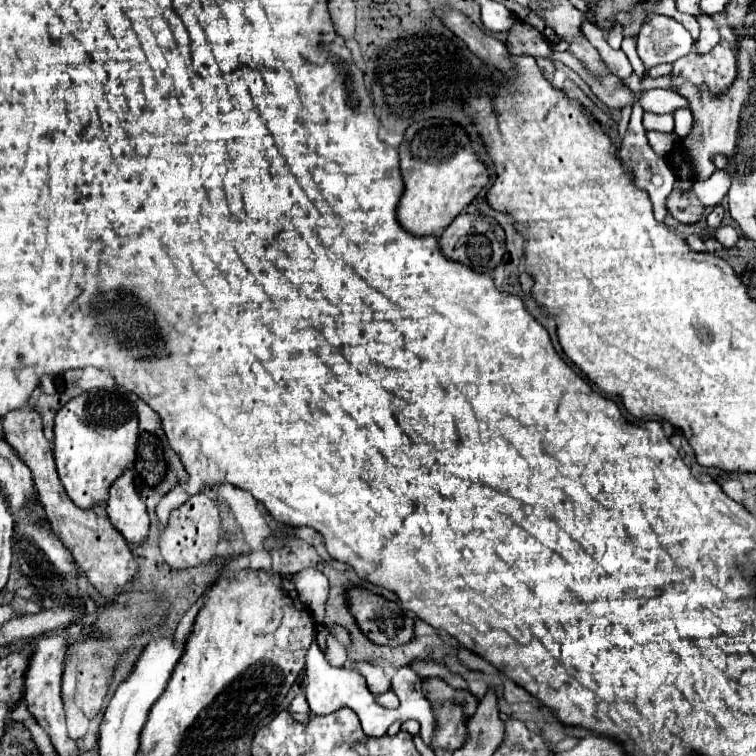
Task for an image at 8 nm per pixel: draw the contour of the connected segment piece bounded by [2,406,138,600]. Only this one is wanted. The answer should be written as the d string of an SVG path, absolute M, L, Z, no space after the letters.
M24 406L24 408L12 410L10 414L6 414L2 418L2 428L4 428L4 440L14 450L18 450L20 458L30 468L38 500L42 502L42 506L48 514L48 522L52 524L54 532L62 538L62 542L66 542L78 568L88 576L92 586L104 598L114 600L118 594L122 594L128 588L128 584L134 580L134 576L138 572L138 564L136 564L126 540L122 538L122 534L118 534L114 530L108 516L96 514L92 510L82 510L68 498L62 482L58 478L58 472L56 472L52 442L48 442L44 436L42 418L36 408Z

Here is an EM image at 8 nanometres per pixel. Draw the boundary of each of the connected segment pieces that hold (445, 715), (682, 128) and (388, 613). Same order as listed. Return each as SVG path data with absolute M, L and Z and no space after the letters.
M442 704L434 706L434 710L438 712L436 722L438 722L438 730L434 736L434 744L448 748L448 750L458 750L462 746L462 742L468 740L468 728L464 726L464 712L460 706L452 706L452 704Z
M676 110L674 118L676 118L676 130L674 132L680 136L680 140L684 140L694 126L694 116L690 110Z
M352 586L346 596L358 628L370 642L402 646L412 640L414 620L408 614L398 612L398 604L358 586Z

